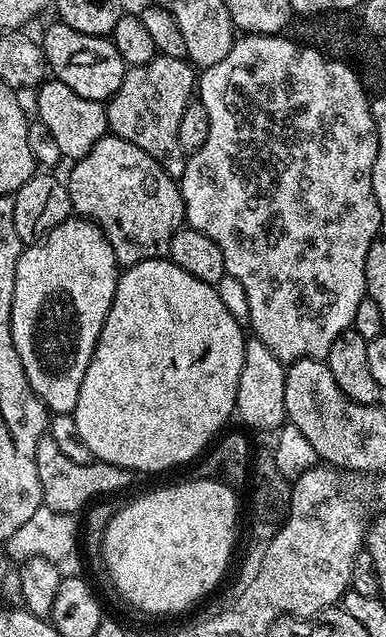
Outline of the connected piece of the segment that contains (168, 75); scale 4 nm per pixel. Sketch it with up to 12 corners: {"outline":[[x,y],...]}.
{"outline":[[186,58],[127,67],[108,129],[180,178],[180,118],[196,96]]}

